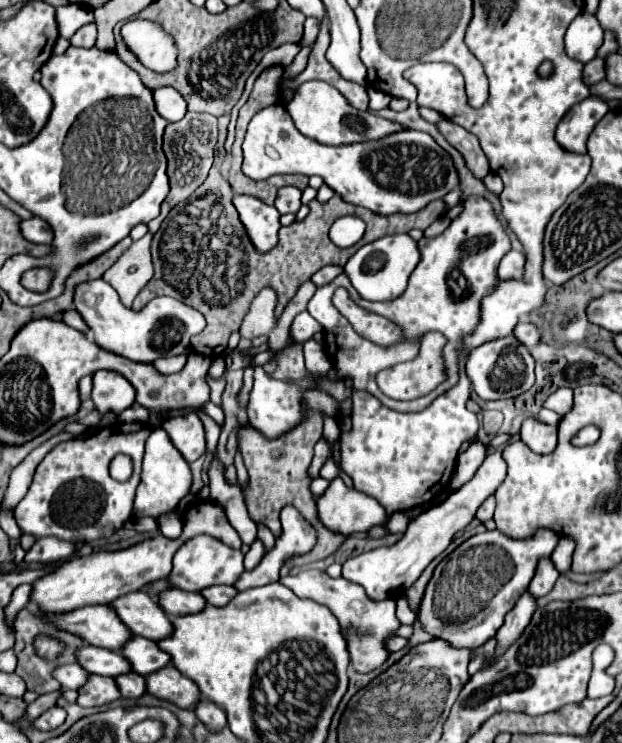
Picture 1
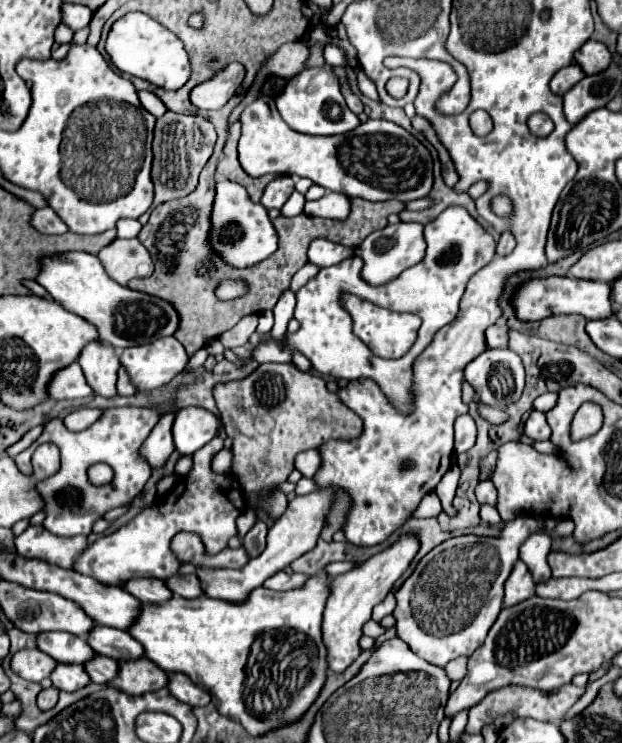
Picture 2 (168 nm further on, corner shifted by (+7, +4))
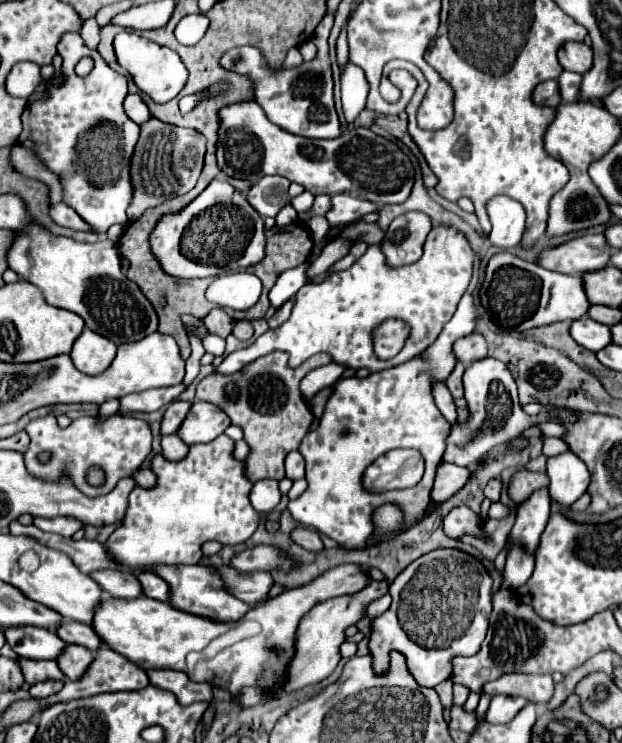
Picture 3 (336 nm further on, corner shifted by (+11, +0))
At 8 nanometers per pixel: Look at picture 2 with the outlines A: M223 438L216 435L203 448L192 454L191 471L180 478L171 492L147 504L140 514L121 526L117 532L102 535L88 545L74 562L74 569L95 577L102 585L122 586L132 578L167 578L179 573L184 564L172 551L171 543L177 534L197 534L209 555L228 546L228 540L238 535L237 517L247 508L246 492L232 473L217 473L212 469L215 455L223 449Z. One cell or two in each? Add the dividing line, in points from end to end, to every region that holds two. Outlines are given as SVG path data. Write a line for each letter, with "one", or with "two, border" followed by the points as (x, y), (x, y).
A: one

